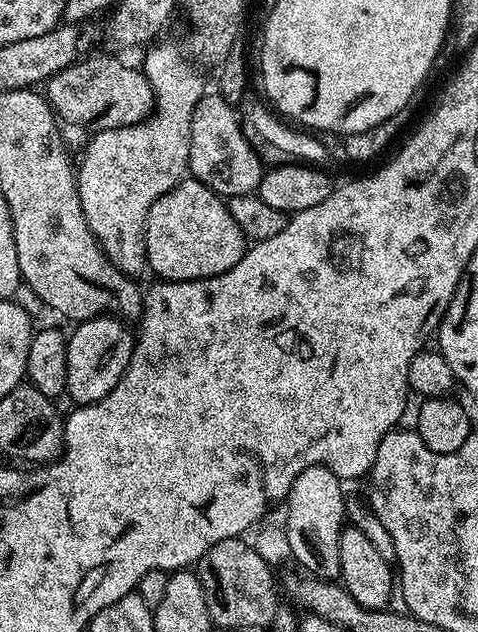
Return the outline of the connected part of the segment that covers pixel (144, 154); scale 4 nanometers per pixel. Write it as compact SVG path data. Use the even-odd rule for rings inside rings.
M162 39L160 42L154 43L152 47L148 49L150 52L146 54L145 65L143 65L145 78L147 82L150 83L151 90L154 92L153 111L148 116L148 119L142 121L140 124L129 125L126 128L102 127L100 130L95 131L97 133L90 138L89 145L86 146L85 153L81 156L81 164L79 160L79 167L75 172L77 193L81 199L81 205L83 206L83 214L87 226L91 226L91 230L95 234L99 246L107 254L109 261L116 266L124 276L130 278L140 277L140 272L142 271L144 273L147 268L145 262L145 223L147 222L147 214L151 210L151 206L159 198L163 198L163 194L167 194L174 188L174 186L176 186L176 184L180 184L182 180L186 179L187 169L189 166L189 131L191 130L191 118L193 117L195 106L207 92L207 88L205 88L205 80L196 72L195 69L193 69L192 62L189 61L175 45L164 40L165 39Z

